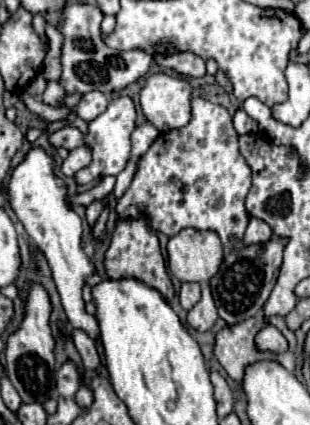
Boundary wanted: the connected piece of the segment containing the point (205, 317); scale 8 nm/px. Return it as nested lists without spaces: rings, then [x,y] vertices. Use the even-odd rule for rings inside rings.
[[[202,288],[202,298],[200,302],[188,312],[188,324],[198,330],[198,332],[206,332],[214,326],[214,322],[218,320],[218,312],[210,294],[210,288]]]

